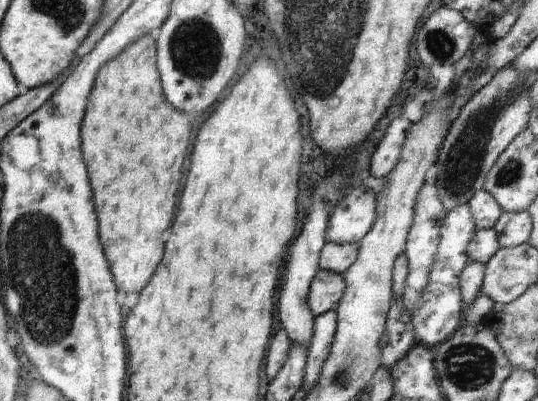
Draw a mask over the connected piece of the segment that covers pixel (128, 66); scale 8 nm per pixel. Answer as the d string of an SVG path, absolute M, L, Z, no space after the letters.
M155 36L140 38L125 47L115 59L109 59L97 71L93 89L89 91L87 111L83 119L83 157L95 197L95 215L99 219L99 239L109 261L113 281L123 293L139 293L153 277L163 259L163 231L169 229L177 205L177 189L183 177L183 165L189 149L189 121L175 111L163 97L156 62Z

